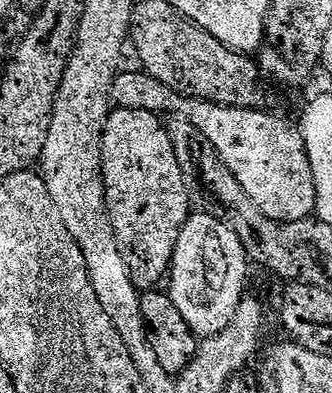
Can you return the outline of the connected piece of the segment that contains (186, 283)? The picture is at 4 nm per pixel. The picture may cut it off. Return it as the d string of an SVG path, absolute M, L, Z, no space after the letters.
M197 211L190 216L177 240L171 276L167 281L167 292L175 307L179 307L179 315L187 319L187 327L191 327L198 339L219 335L219 331L223 331L227 323L231 323L242 297L246 296L245 280L249 277L249 269L251 270L251 262L245 256L243 243L239 243L239 235L235 235L231 227L227 227L210 213Z

